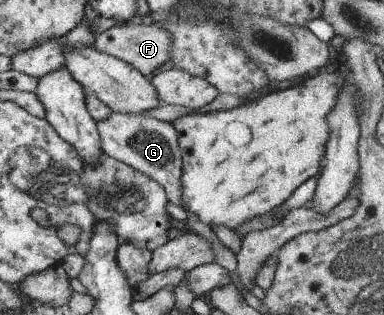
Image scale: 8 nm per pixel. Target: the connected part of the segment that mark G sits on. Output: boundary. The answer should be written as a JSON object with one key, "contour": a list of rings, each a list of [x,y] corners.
{"contour":[[[111,112],[104,121],[95,122],[103,153],[118,161],[124,161],[126,165],[150,176],[163,187],[170,202],[186,209],[182,203],[183,159],[178,133],[171,122],[160,121],[142,114],[126,115],[120,112]]]}

